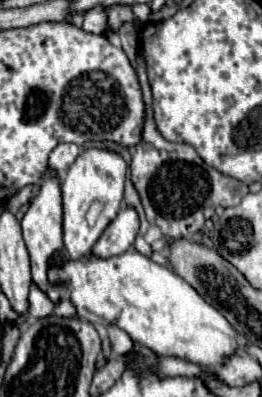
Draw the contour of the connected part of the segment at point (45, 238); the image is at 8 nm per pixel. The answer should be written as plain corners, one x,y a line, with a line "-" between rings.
46,168
46,172
40,178
40,190
38,194
30,200
30,206
22,218
22,234
26,248
30,252
30,266
32,266
32,280
50,296
52,302
60,302
68,288
64,286
50,286
48,284
48,266
52,260
54,250
64,250
62,244
62,190
60,190
60,178
54,168

